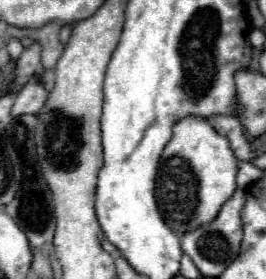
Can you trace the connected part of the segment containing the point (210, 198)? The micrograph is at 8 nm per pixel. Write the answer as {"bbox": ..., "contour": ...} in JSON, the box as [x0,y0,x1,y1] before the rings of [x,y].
{"bbox":[156,115,238,233],"contour":[[[188,115],[172,127],[172,139],[164,147],[158,165],[156,201],[164,221],[176,231],[186,233],[198,225],[210,223],[220,211],[222,203],[236,191],[236,171],[238,159],[230,149],[230,143],[220,135],[208,119],[198,115]]]}

